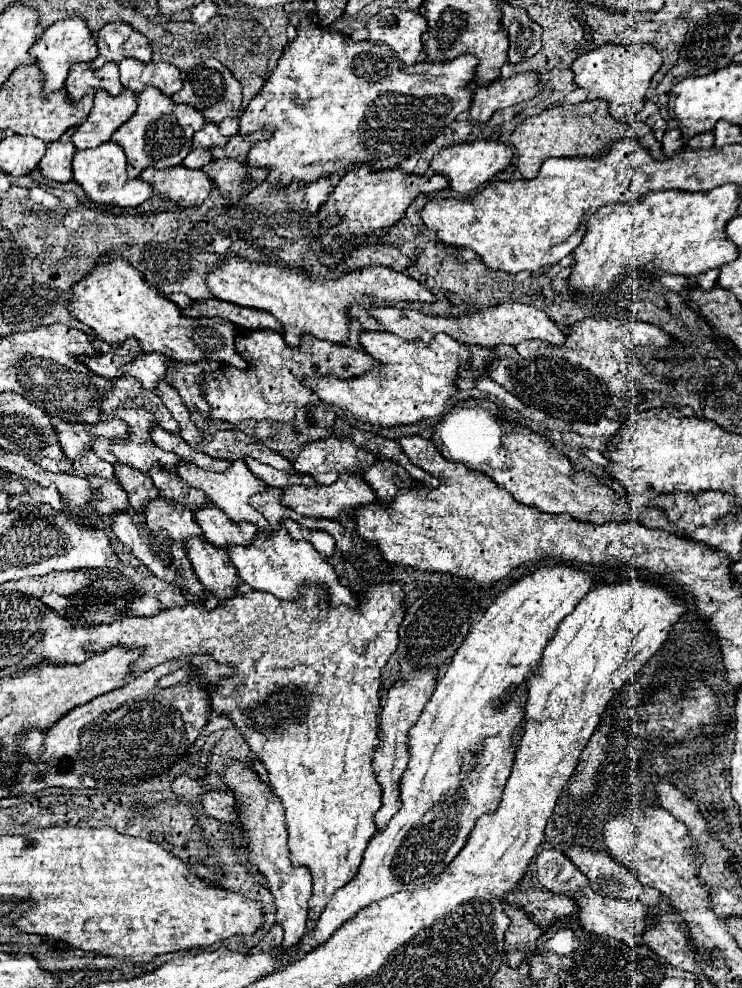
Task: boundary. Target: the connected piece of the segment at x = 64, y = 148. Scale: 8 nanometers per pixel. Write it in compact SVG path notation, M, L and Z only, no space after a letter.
M70 128L66 132L68 140L56 140L48 144L48 150L44 158L40 160L40 172L44 178L56 180L56 182L68 182L72 178L72 156L76 152L76 146L72 144L72 134L76 128Z

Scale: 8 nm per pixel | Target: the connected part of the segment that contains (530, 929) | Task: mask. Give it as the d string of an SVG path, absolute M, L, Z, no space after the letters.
M506 902L504 904L504 912L512 920L510 922L510 928L506 932L504 944L506 944L508 964L514 968L514 966L520 966L536 950L536 940L544 932L518 906L512 906L512 904Z

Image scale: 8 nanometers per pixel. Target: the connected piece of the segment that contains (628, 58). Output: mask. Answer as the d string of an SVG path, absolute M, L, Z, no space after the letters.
M634 42L630 46L604 44L592 52L578 56L572 62L572 72L576 76L576 84L588 90L588 100L596 98L608 100L610 114L616 120L622 120L642 110L650 80L660 70L660 66L662 66L662 54L650 44L642 42Z

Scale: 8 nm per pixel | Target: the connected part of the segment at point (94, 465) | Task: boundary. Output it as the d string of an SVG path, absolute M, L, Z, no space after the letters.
M92 450L86 452L86 456L82 456L82 460L50 460L50 458L42 458L40 466L44 470L50 472L64 472L64 474L74 474L80 478L88 478L88 476L100 476L100 478L108 478L112 482L116 482L114 478L114 466L100 460Z

